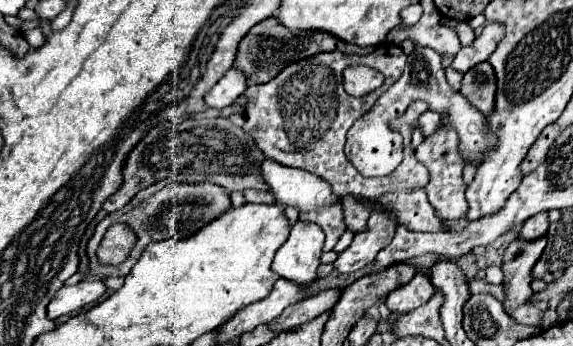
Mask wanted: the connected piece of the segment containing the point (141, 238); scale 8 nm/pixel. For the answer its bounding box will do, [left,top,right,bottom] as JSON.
[88,181,232,277]

